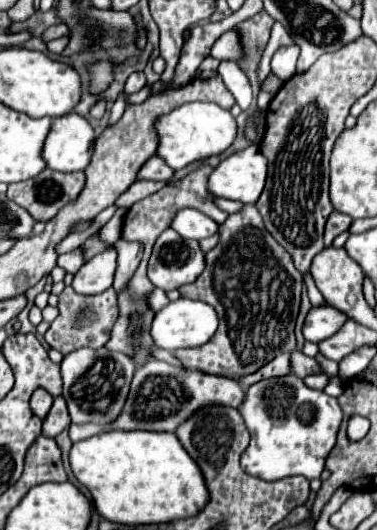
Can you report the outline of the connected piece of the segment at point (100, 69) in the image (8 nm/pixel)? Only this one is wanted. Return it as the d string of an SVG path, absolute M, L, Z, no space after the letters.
M97 62L91 66L91 74L93 74L93 86L91 86L91 92L93 94L101 94L109 82L113 80L113 74L111 74L111 62Z

